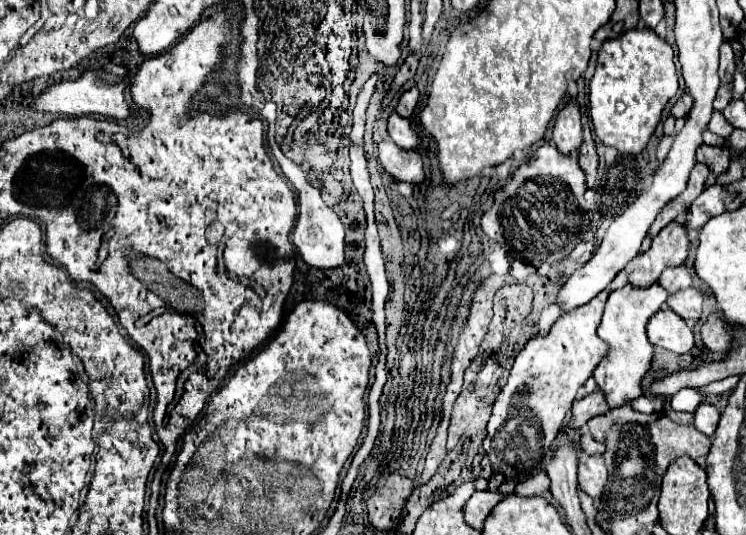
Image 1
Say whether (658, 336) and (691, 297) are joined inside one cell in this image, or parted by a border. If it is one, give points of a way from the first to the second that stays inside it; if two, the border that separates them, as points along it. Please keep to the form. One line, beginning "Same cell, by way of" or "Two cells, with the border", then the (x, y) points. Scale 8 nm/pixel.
Two cells, with the border (665, 306), (670, 307), (674, 312), (676, 312), (676, 314), (678, 314), (678, 316), (681, 316), (687, 323), (689, 323), (690, 326), (692, 326)

